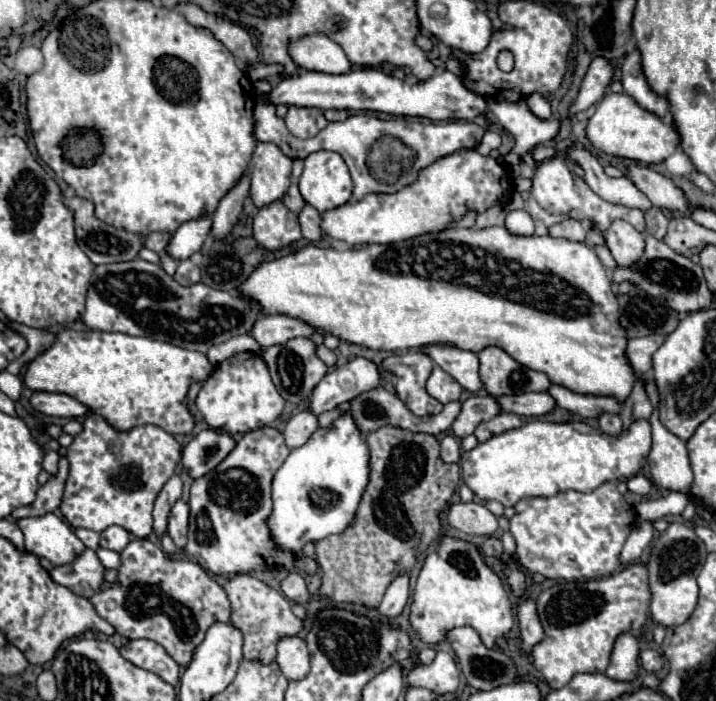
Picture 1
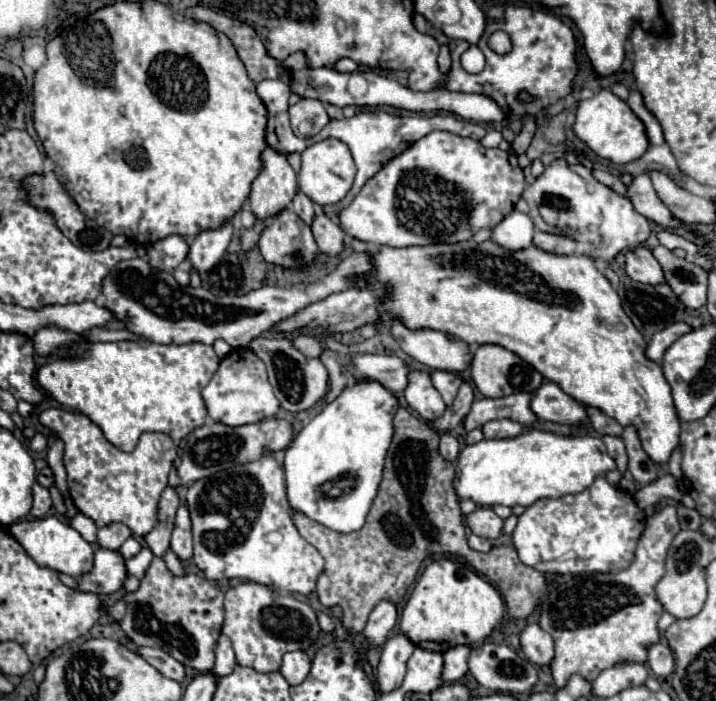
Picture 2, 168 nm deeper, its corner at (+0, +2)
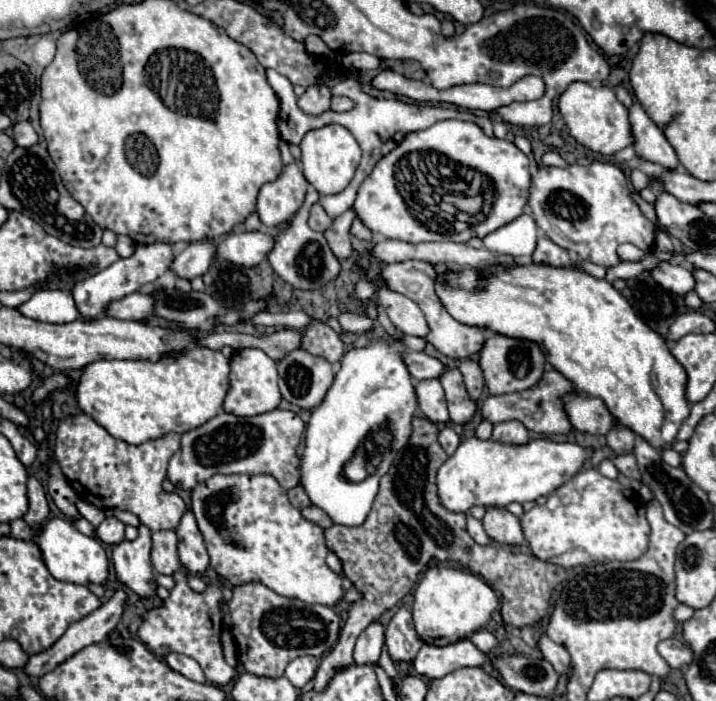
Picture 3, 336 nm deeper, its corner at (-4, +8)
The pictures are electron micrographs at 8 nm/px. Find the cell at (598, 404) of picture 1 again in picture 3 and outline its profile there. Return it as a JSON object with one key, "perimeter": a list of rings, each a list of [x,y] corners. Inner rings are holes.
{"perimeter":[[[617,424],[605,438],[607,438],[607,446],[609,446],[613,452],[617,452],[617,454],[633,452],[635,434],[633,434],[629,428],[625,428],[625,426]]]}

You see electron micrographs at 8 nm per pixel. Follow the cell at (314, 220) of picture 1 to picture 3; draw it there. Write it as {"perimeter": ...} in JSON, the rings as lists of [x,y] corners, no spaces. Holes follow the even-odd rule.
{"perimeter":[[[347,210],[343,212],[339,218],[333,220],[331,228],[325,232],[325,238],[333,250],[333,254],[343,260],[343,258],[349,258],[351,256],[351,234],[349,234],[349,228],[351,228],[351,222],[355,218],[355,210]]]}

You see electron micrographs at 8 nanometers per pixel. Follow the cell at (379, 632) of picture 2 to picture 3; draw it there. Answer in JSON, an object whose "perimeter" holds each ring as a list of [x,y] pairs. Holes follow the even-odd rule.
{"perimeter":[[[379,622],[369,624],[363,634],[357,638],[355,650],[353,650],[353,664],[355,666],[365,666],[365,664],[377,664],[381,646],[385,642],[385,628]]]}

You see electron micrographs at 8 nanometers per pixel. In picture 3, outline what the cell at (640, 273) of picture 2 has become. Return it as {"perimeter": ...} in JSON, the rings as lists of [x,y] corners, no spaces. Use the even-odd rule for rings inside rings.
{"perimeter":[[[661,262],[657,268],[651,270],[651,276],[657,284],[661,284],[665,290],[675,292],[679,296],[687,296],[695,288],[693,274],[683,266],[673,266],[669,262]]]}

